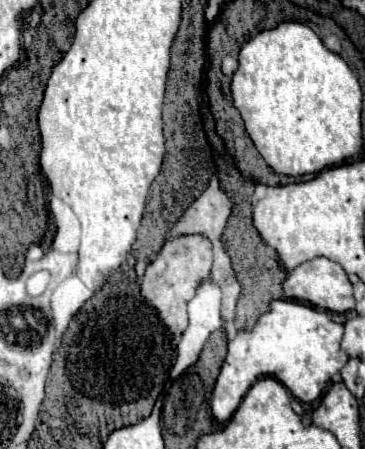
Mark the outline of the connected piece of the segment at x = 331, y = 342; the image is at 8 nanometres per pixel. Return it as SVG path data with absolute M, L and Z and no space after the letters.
M278 299L270 303L270 311L260 315L252 331L240 331L228 343L228 355L222 363L220 375L214 385L210 409L214 419L228 423L238 409L242 397L258 377L276 377L286 389L302 403L316 401L332 375L348 361L340 349L344 325L332 319L330 311L322 311L298 301Z

